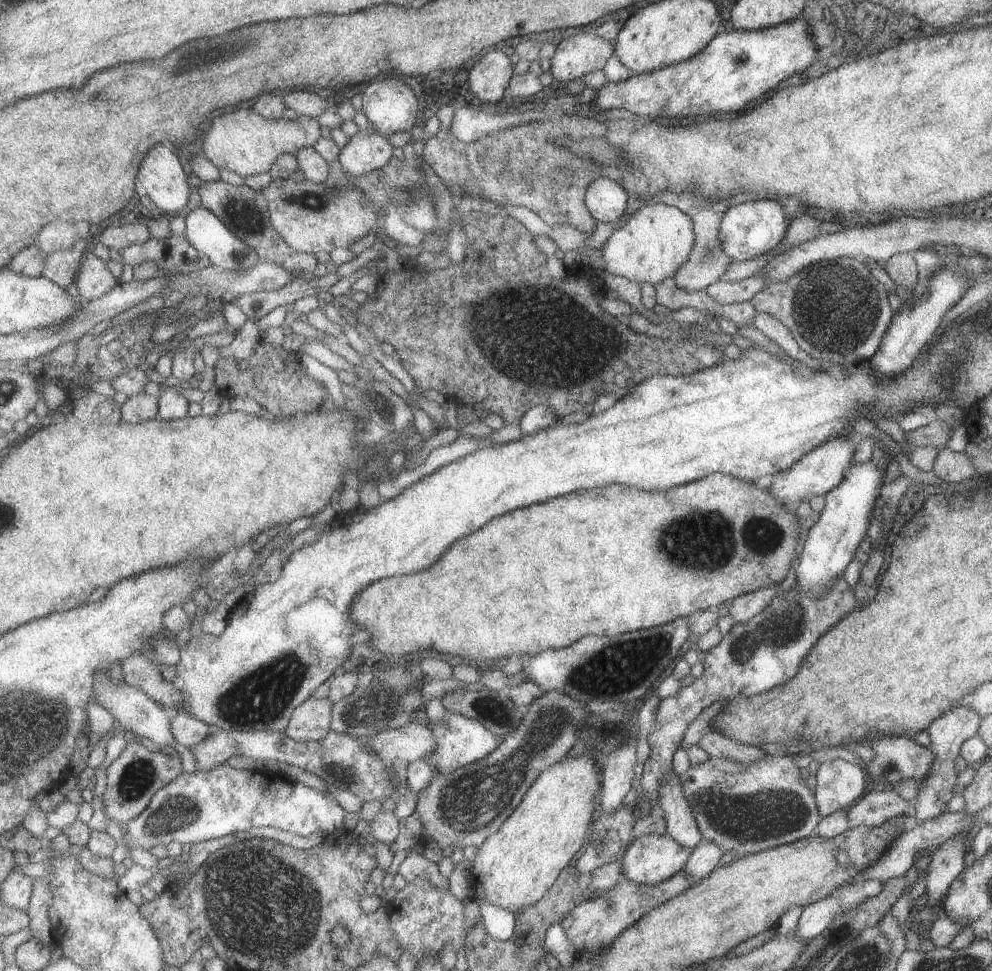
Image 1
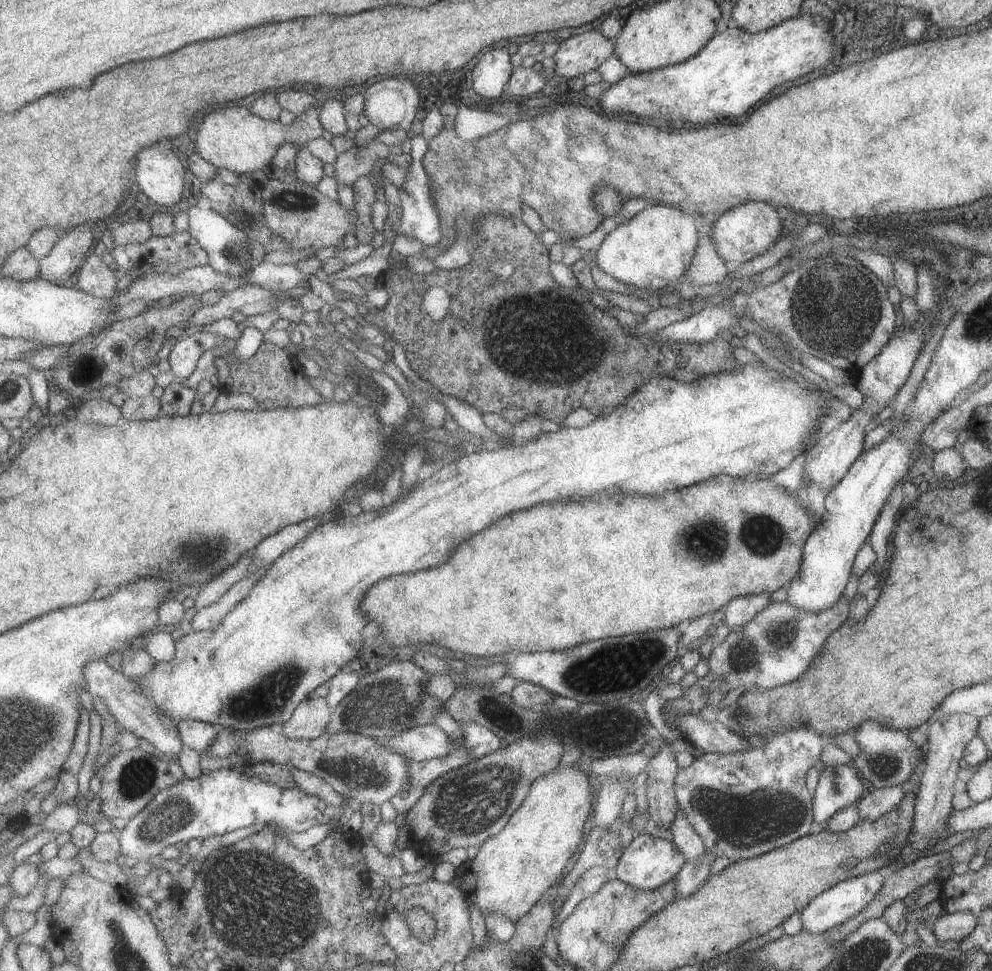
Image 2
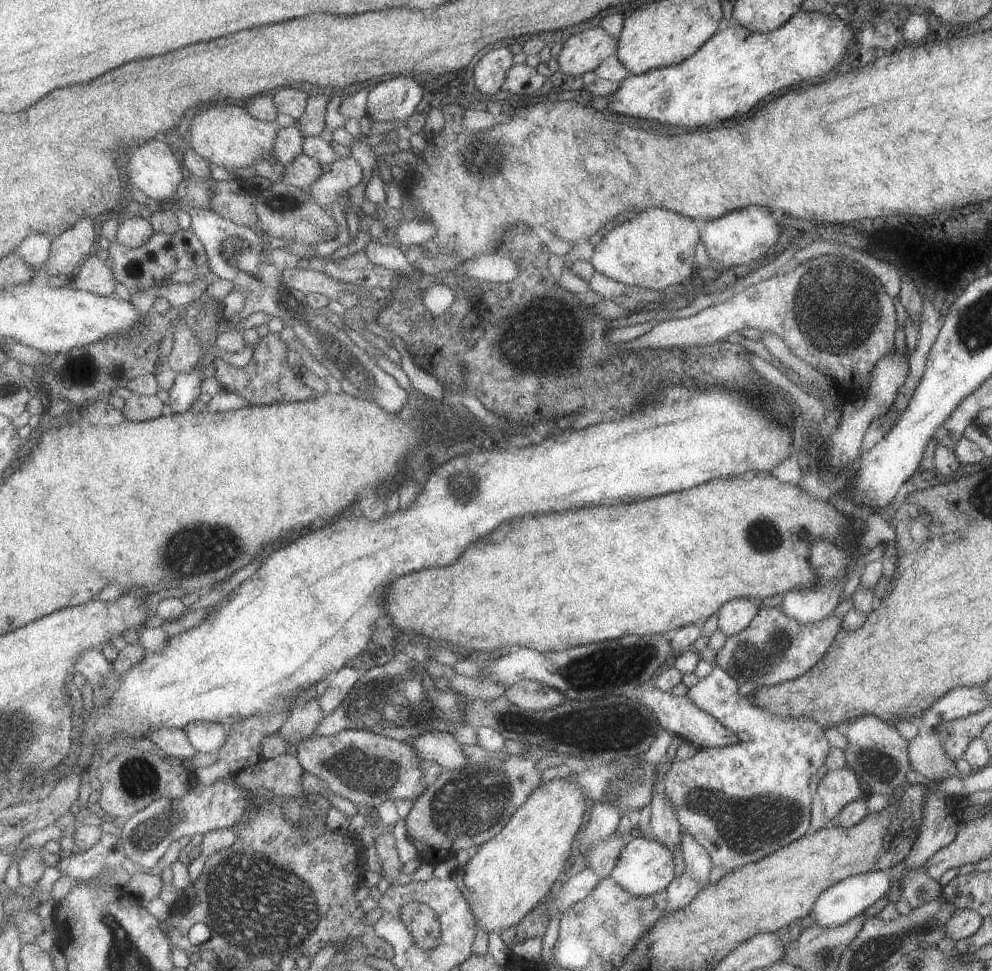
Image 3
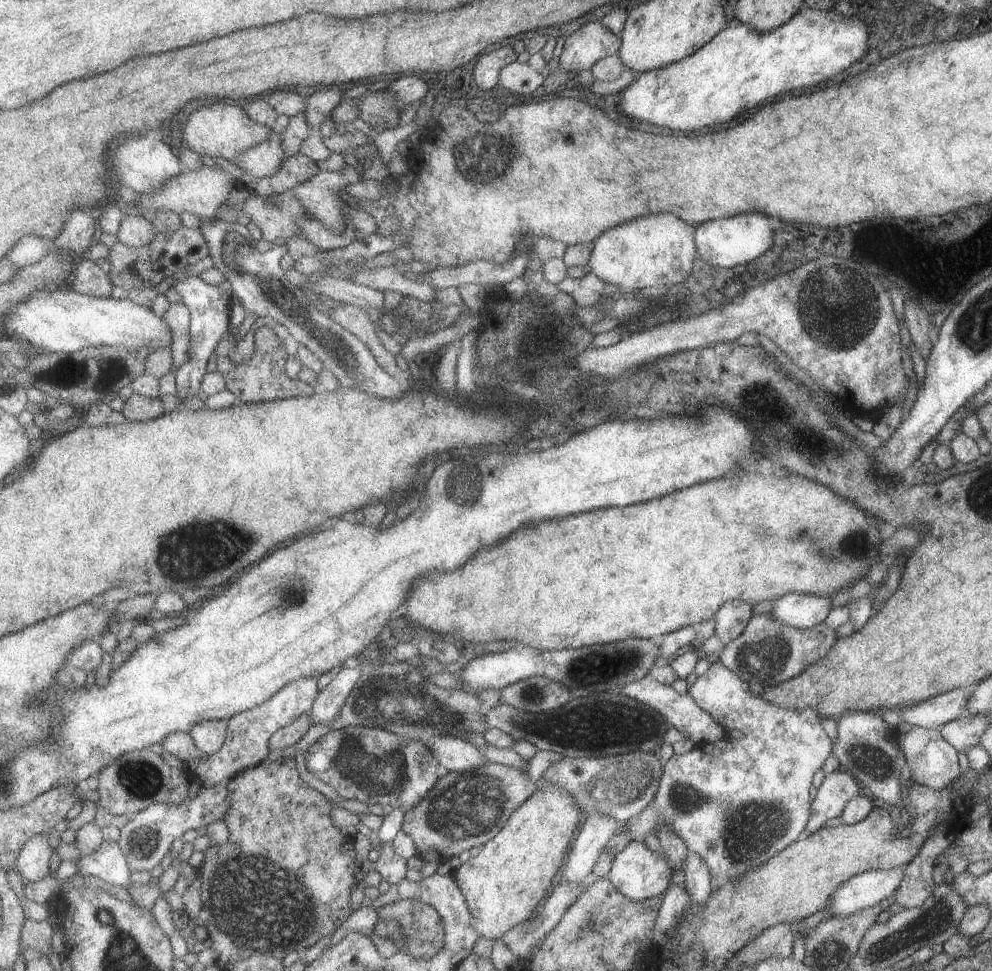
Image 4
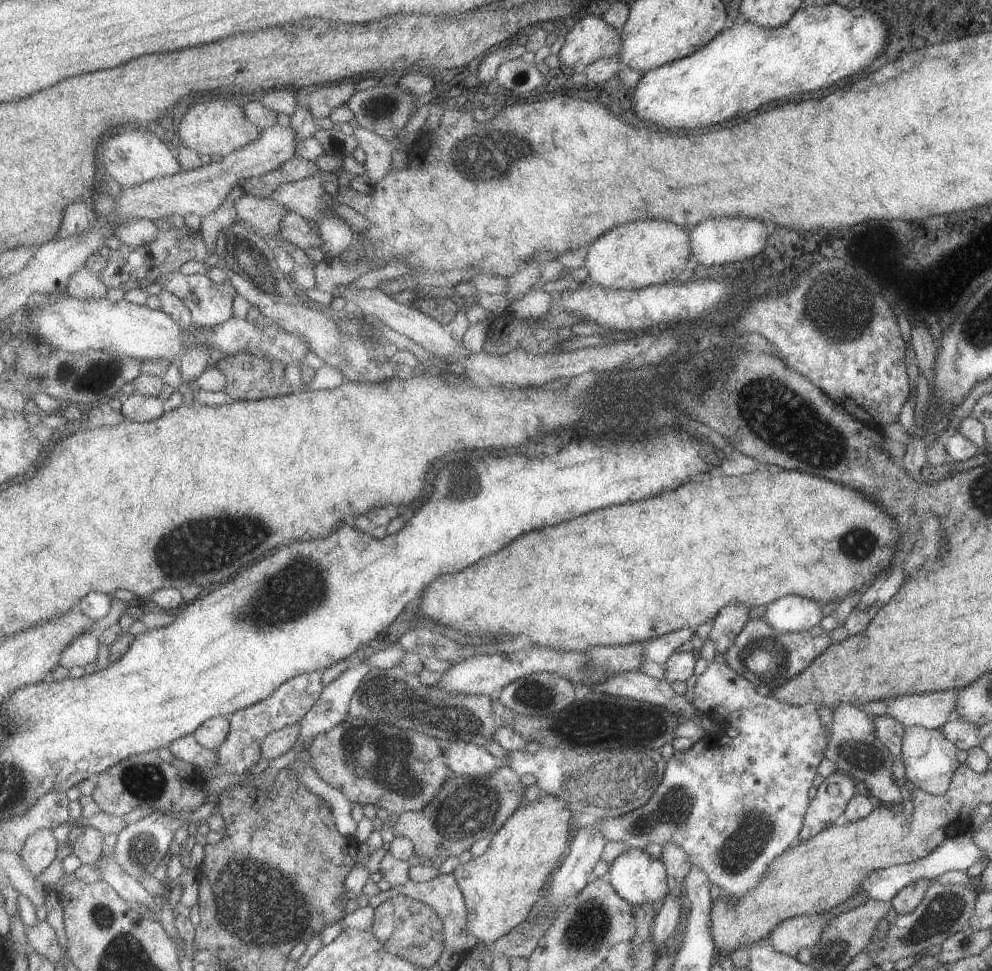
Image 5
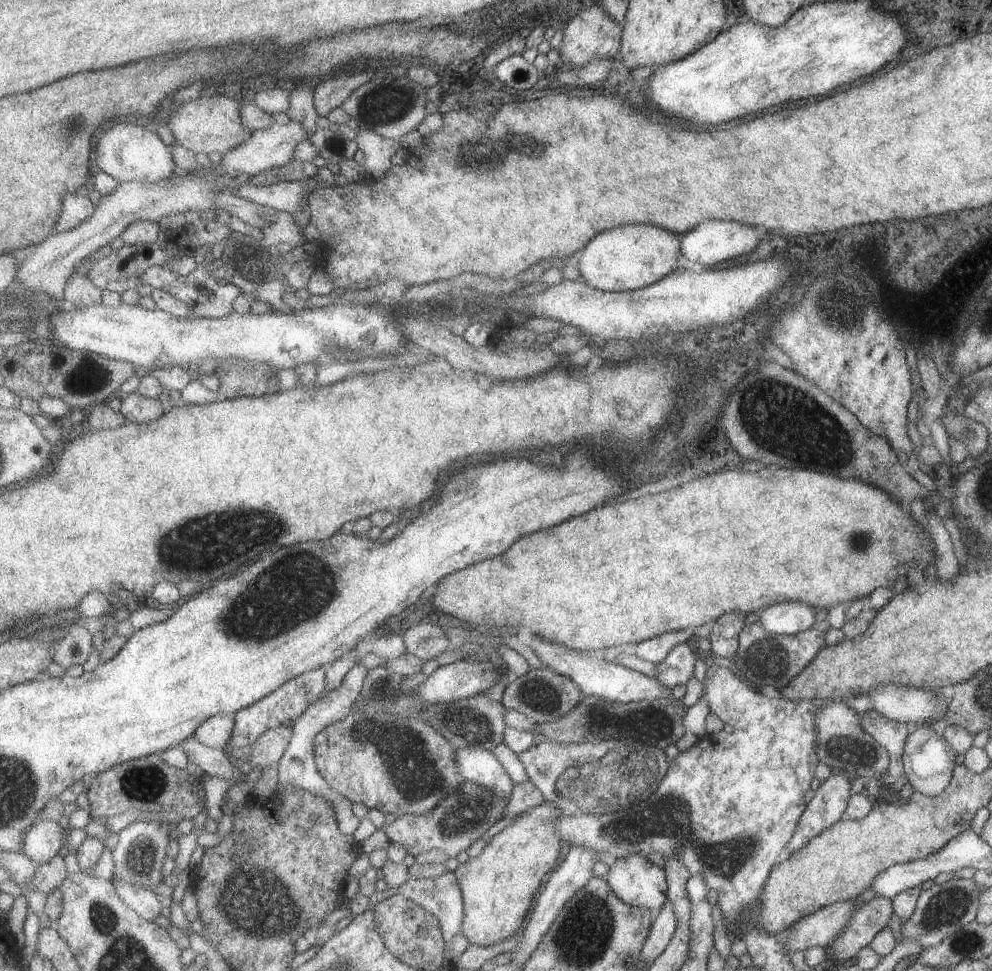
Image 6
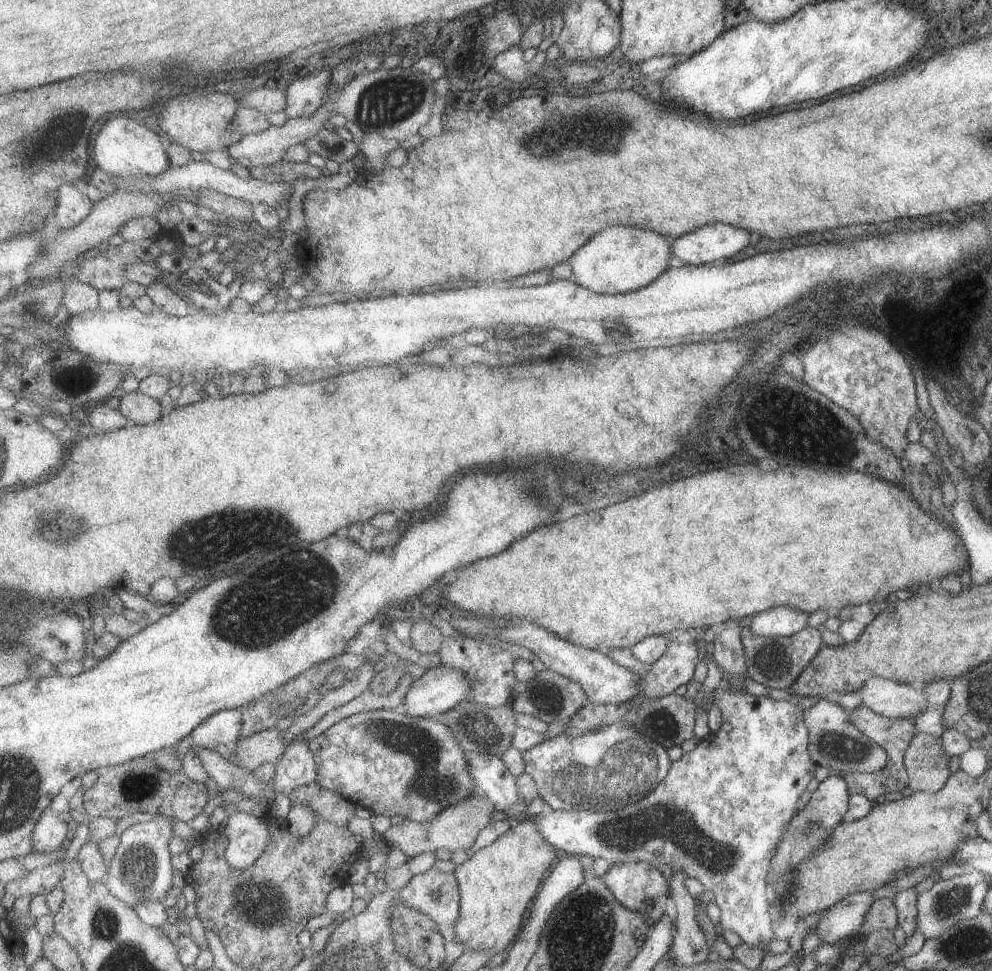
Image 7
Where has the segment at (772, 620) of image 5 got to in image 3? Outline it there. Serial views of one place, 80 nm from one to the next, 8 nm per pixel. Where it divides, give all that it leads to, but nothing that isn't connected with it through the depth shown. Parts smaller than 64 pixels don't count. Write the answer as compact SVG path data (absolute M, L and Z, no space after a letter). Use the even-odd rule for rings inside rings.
M815 540L813 546L809 548L809 564L811 568L819 574L819 582L815 582L815 586L809 586L809 588L795 588L789 590L783 595L783 600L779 604L779 610L783 612L787 618L799 622L799 624L813 624L813 622L819 622L823 618L827 618L829 614L836 608L839 602L839 596L841 596L841 590L843 589L843 582L847 575L847 570L853 568L854 562L851 562L845 552L831 544L831 542L825 542L825 540Z

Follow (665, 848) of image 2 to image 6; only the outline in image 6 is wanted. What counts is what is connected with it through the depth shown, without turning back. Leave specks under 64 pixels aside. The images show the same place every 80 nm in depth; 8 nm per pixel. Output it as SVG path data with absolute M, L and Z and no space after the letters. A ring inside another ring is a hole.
M633 853L629 856L610 860L606 881L613 889L615 896L618 896L619 900L626 902L628 905L643 906L649 909L651 907L661 906L668 900L664 868L651 863L641 853Z

